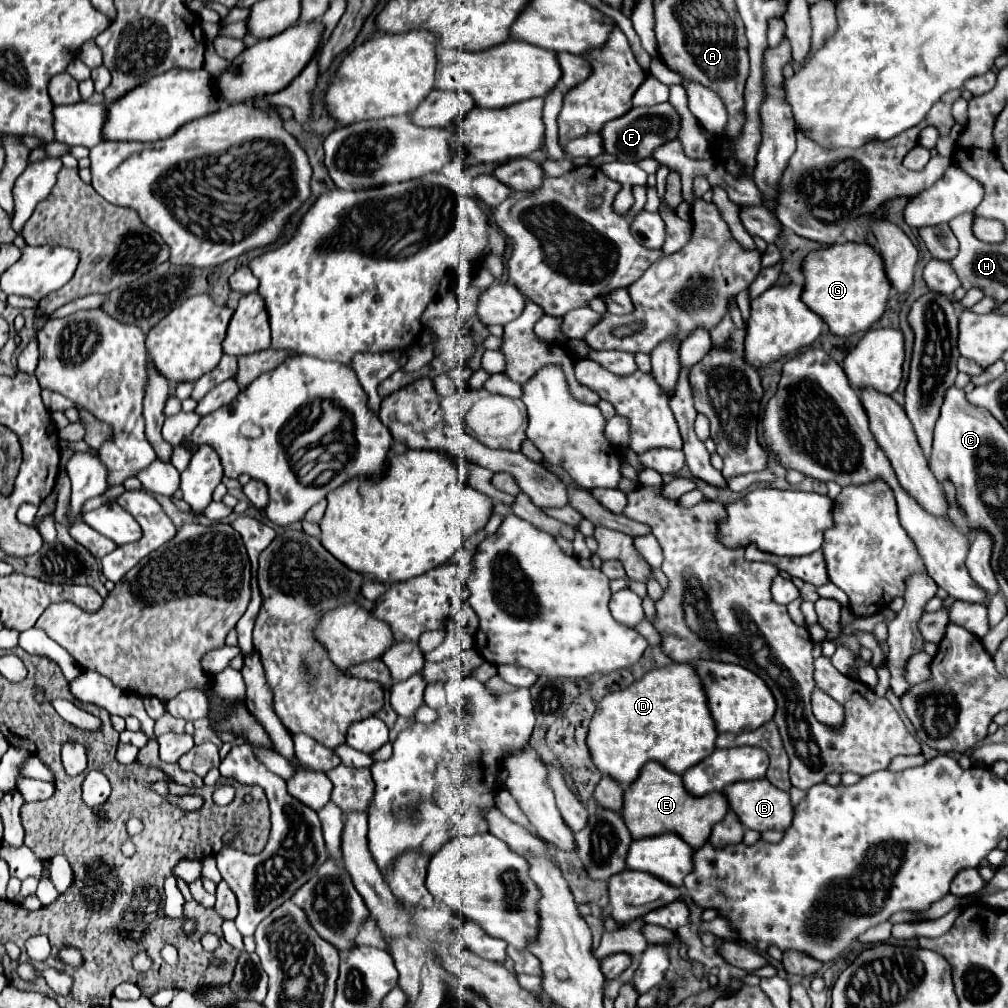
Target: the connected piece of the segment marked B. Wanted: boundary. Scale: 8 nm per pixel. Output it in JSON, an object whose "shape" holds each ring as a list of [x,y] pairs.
{"shape":[[[767,779],[739,781],[735,785],[727,785],[727,789],[723,789],[723,793],[729,801],[729,807],[737,813],[737,817],[741,819],[741,823],[747,829],[755,829],[755,831],[761,831],[761,833],[769,831],[769,829],[785,831],[793,821],[793,805],[789,801],[789,793],[777,789]]]}

